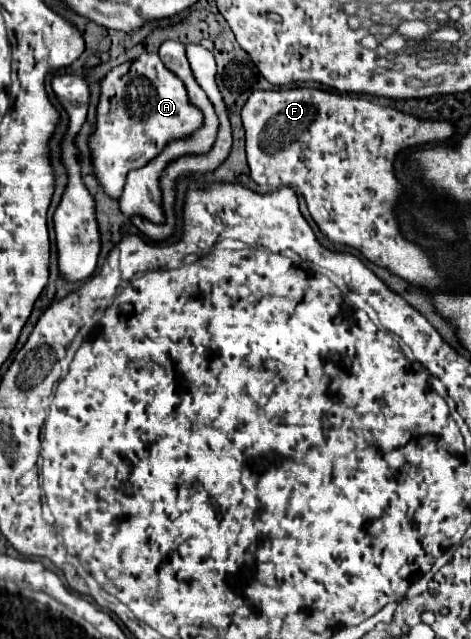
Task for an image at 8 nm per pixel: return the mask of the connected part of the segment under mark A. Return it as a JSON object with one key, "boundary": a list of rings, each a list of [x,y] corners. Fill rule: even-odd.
{"boundary":[[[144,53],[132,63],[114,67],[102,81],[98,125],[90,135],[92,163],[104,191],[118,199],[126,173],[146,165],[172,139],[188,137],[202,125],[202,113],[190,107],[184,83],[170,73],[158,53]]]}

